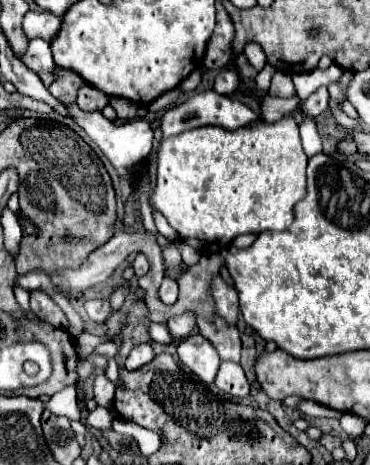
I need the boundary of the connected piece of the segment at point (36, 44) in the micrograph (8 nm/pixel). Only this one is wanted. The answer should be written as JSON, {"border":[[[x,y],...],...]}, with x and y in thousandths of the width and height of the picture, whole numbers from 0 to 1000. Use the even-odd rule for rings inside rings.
{"border":[[[89,82],[78,90],[68,120],[62,120],[62,138],[89,155],[105,155],[116,146],[143,146],[149,133],[143,133],[143,120],[138,120],[132,90],[122,90],[111,82]]]}

